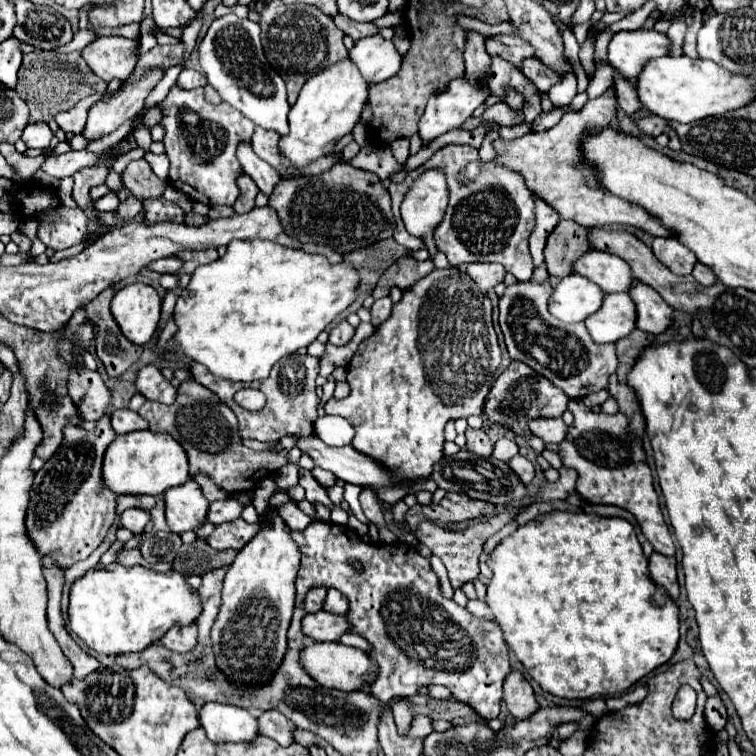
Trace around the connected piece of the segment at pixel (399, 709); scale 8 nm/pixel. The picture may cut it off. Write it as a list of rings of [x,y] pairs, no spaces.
[[[402,698],[400,702],[392,704],[392,710],[394,710],[394,722],[396,722],[396,728],[398,728],[398,734],[404,736],[406,728],[410,726],[412,722],[412,716],[414,716],[414,708],[406,704],[406,700]]]

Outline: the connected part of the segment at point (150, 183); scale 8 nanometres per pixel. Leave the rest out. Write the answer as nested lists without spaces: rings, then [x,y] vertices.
[[[144,158],[130,162],[122,180],[124,180],[124,186],[132,190],[132,194],[138,196],[140,200],[156,198],[166,188],[166,182],[160,182],[160,178],[156,178],[156,174],[152,172],[150,164]]]

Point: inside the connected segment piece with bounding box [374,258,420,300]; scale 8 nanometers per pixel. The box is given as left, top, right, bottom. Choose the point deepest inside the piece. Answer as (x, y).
(404, 274)

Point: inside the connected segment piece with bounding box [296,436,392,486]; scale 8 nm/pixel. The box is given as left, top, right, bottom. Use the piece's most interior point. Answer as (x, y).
(350, 466)

